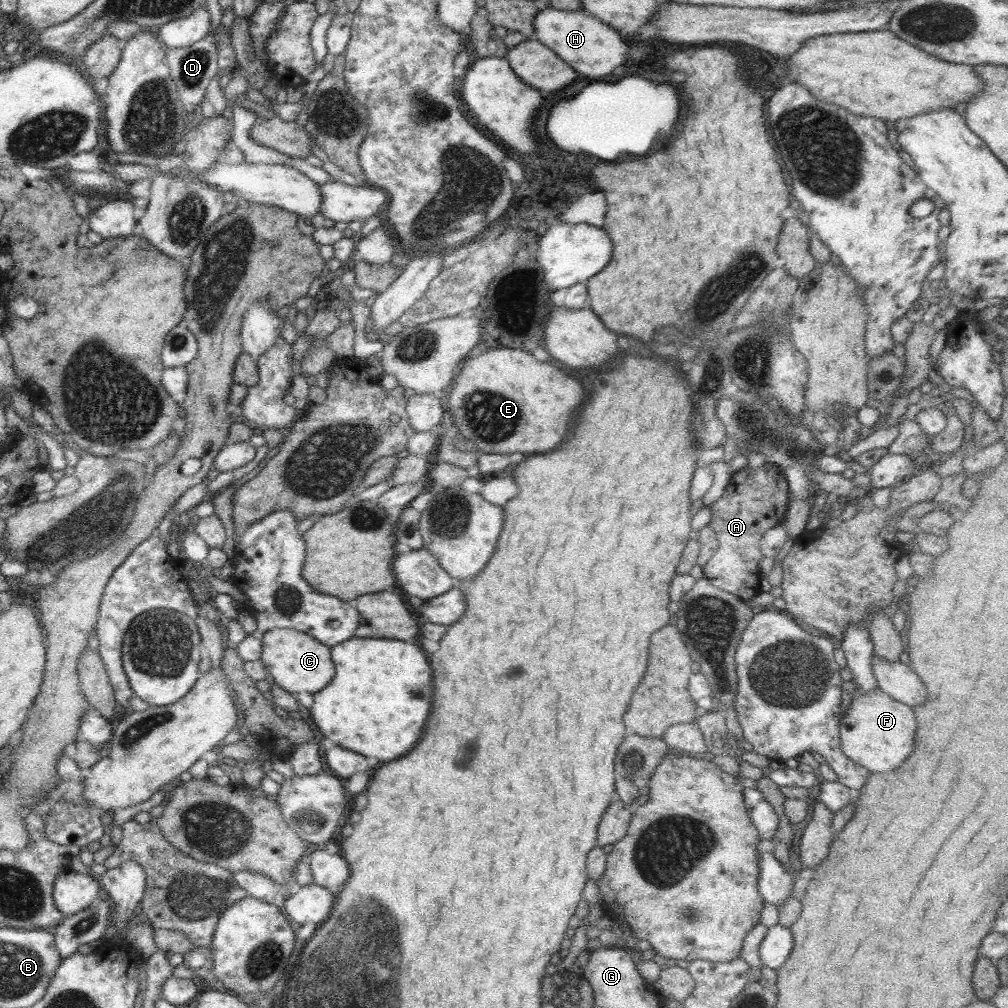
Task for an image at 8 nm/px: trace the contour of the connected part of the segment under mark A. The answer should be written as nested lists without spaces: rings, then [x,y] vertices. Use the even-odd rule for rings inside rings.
[[[765,464],[758,469],[746,467],[731,476],[731,481],[725,488],[723,497],[713,502],[709,508],[711,522],[708,524],[715,532],[716,541],[720,542],[717,552],[703,565],[703,574],[716,588],[738,595],[748,604],[758,594],[762,593],[760,579],[763,574],[758,567],[760,560],[764,558],[759,548],[759,541],[763,532],[769,528],[780,525],[787,513],[789,505],[789,488],[784,472],[780,472],[775,465]]]

